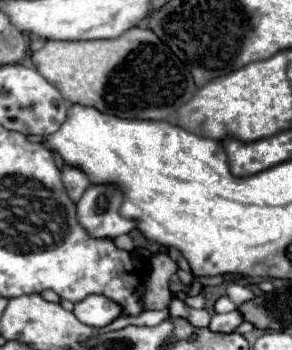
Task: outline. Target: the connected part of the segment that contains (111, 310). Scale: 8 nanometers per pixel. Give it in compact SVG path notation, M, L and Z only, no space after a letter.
M87 296L75 304L73 314L87 326L103 328L123 314L123 306L107 296Z

